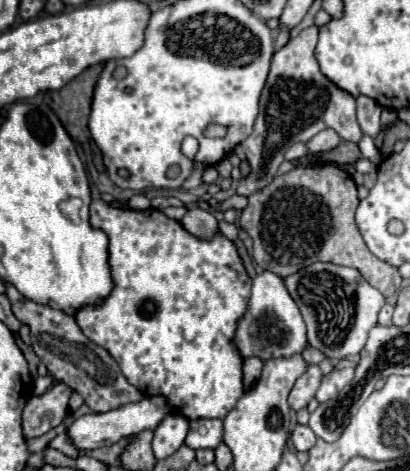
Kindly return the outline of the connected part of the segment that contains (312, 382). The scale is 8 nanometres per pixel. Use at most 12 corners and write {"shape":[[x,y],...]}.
{"shape":[[310,365],[294,383],[288,403],[300,411],[316,395],[322,373]]}

